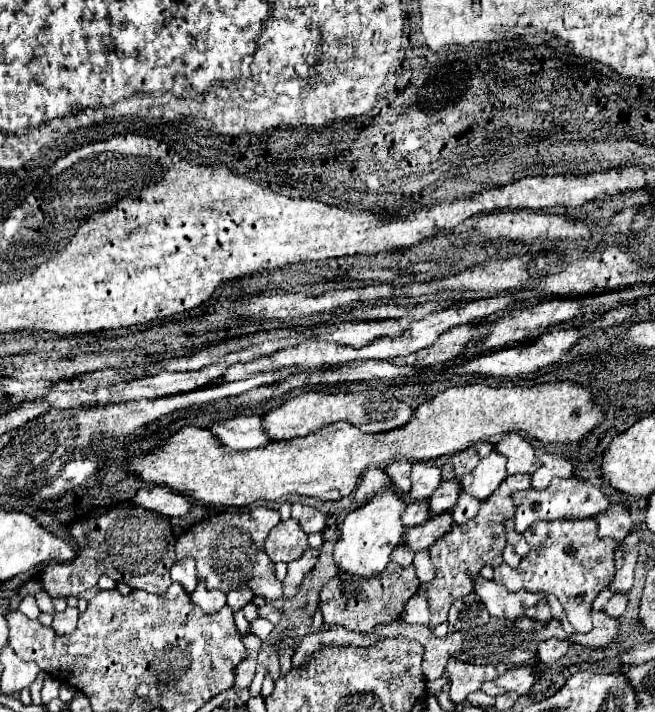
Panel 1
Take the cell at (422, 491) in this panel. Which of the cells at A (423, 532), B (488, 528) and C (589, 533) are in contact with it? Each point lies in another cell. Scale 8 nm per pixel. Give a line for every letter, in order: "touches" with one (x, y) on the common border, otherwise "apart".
A: apart
B: apart
C: apart

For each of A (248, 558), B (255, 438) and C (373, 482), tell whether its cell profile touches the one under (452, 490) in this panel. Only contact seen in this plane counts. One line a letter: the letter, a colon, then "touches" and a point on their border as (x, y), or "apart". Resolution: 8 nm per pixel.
A: apart
B: apart
C: apart

